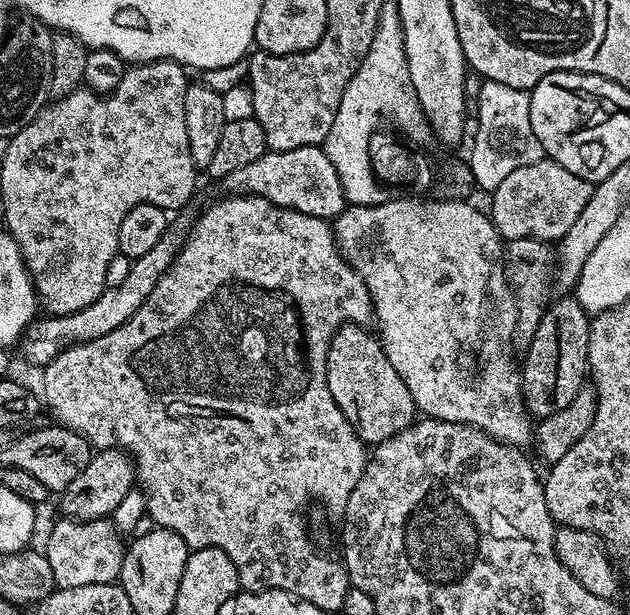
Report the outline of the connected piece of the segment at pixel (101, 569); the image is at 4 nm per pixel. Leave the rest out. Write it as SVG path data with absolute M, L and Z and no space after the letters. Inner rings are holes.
M59 517L47 535L45 546L56 588L116 582L121 575L124 550L124 540L110 518L80 521Z

